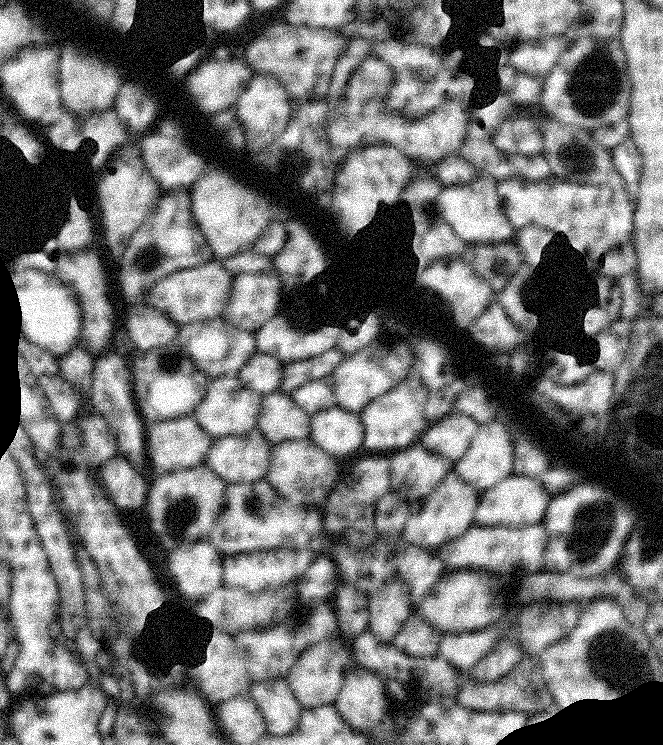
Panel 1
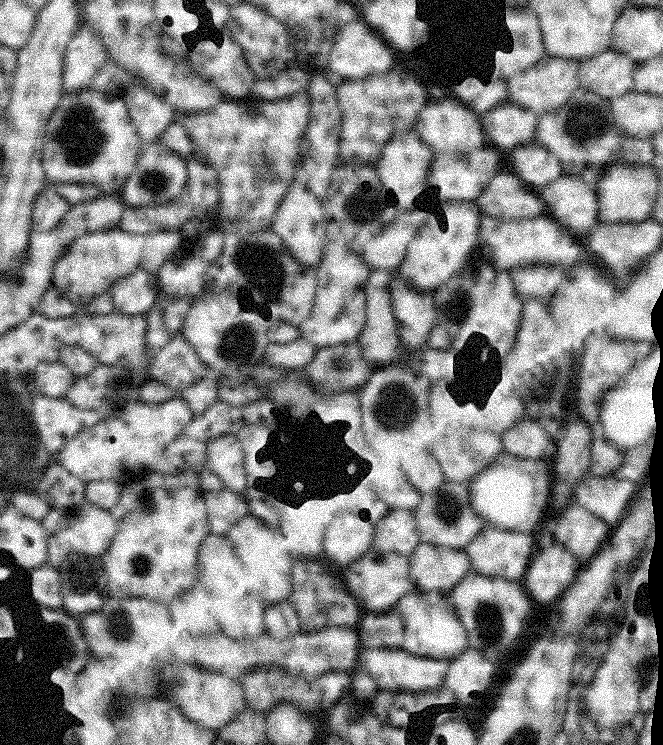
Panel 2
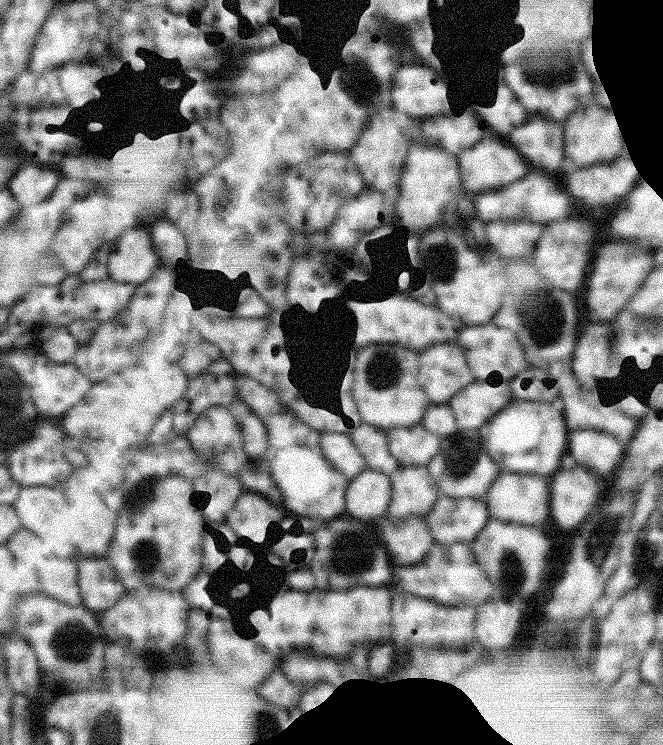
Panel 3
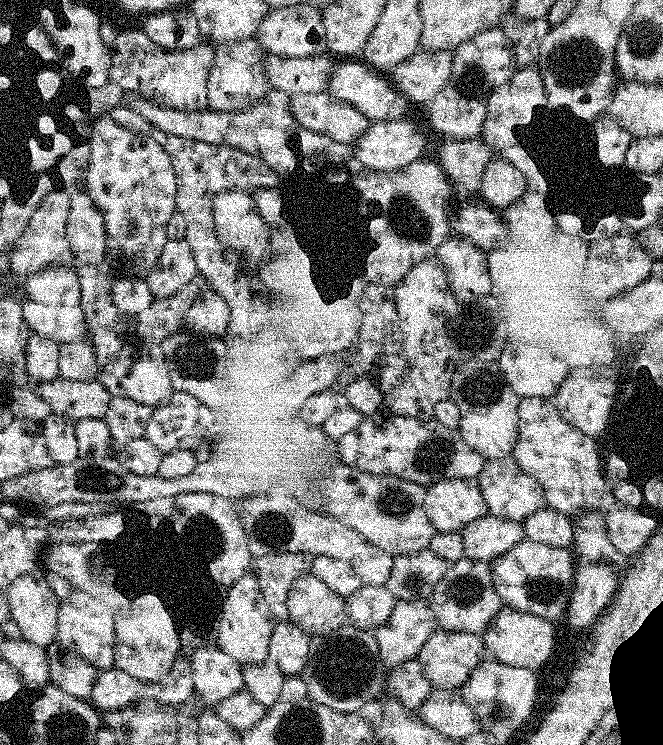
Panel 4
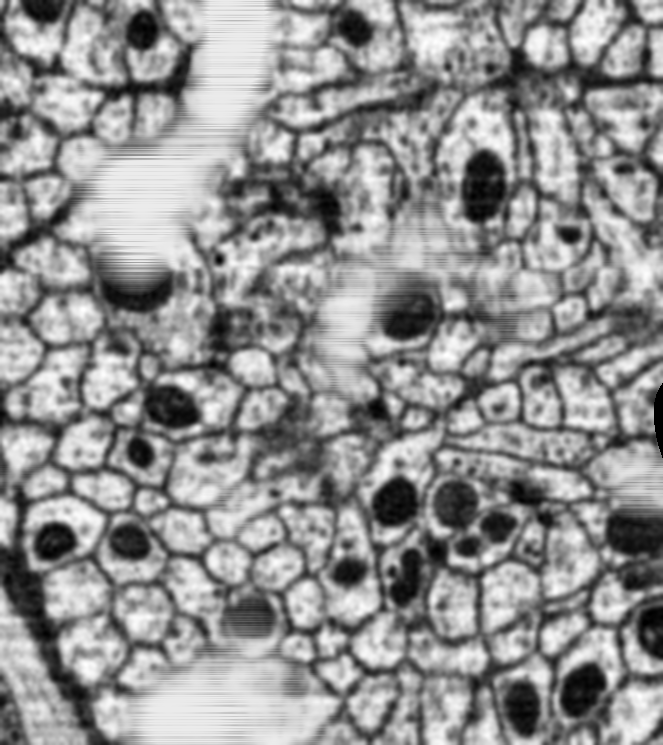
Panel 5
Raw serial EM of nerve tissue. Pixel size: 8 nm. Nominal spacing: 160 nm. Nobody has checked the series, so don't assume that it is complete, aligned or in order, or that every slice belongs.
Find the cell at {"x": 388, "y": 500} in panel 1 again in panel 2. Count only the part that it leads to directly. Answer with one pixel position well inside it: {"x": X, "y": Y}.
{"x": 280, "y": 621}

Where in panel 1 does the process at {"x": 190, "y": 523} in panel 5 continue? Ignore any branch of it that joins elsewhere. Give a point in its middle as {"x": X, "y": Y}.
{"x": 297, "y": 373}

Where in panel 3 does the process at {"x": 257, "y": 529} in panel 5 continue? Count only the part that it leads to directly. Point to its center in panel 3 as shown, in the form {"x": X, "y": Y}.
{"x": 337, "y": 448}

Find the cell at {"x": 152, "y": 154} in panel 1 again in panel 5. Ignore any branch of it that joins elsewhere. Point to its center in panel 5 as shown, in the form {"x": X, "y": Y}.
{"x": 70, "y": 316}

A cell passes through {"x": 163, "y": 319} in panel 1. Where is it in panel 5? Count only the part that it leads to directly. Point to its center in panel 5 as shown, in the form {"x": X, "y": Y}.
{"x": 51, "y": 480}

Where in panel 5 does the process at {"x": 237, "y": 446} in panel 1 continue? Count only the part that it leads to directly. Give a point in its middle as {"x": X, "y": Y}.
{"x": 145, "y": 610}

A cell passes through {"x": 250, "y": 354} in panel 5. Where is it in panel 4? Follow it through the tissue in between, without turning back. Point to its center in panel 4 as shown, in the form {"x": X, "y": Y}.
{"x": 345, "y": 419}

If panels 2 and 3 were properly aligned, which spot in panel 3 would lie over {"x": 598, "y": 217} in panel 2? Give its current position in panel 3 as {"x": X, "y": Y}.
{"x": 570, "y": 159}

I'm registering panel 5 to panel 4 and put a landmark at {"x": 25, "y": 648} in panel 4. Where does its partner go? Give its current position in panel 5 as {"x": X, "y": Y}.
{"x": 571, "y": 606}

